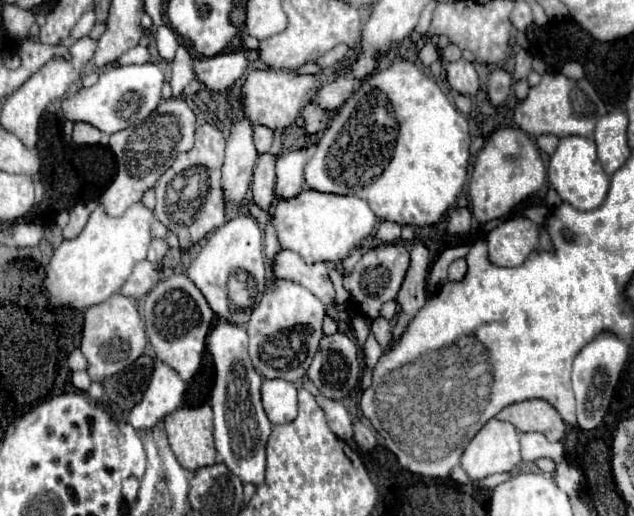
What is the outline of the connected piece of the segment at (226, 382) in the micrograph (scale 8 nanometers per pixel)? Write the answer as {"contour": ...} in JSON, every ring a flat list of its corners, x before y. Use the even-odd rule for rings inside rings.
{"contour":[[217,321,209,331,207,349,215,361,215,387,211,393,213,407,213,438,218,463,237,473,243,483,261,485,265,481,265,443,271,433,271,423,261,405,261,377,247,355,247,329,229,321]]}

